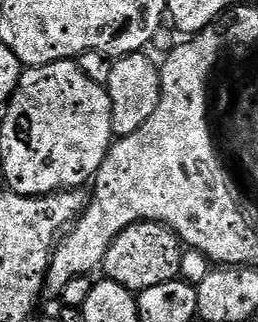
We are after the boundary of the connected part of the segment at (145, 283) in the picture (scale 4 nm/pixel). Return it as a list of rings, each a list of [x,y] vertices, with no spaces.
[[[138,222],[125,228],[125,232],[121,232],[113,244],[109,244],[109,252],[105,252],[101,270],[107,273],[104,274],[106,281],[116,282],[121,284],[121,288],[138,292],[157,284],[176,281],[180,277],[179,269],[183,266],[182,252],[178,236],[169,227],[160,222]]]

